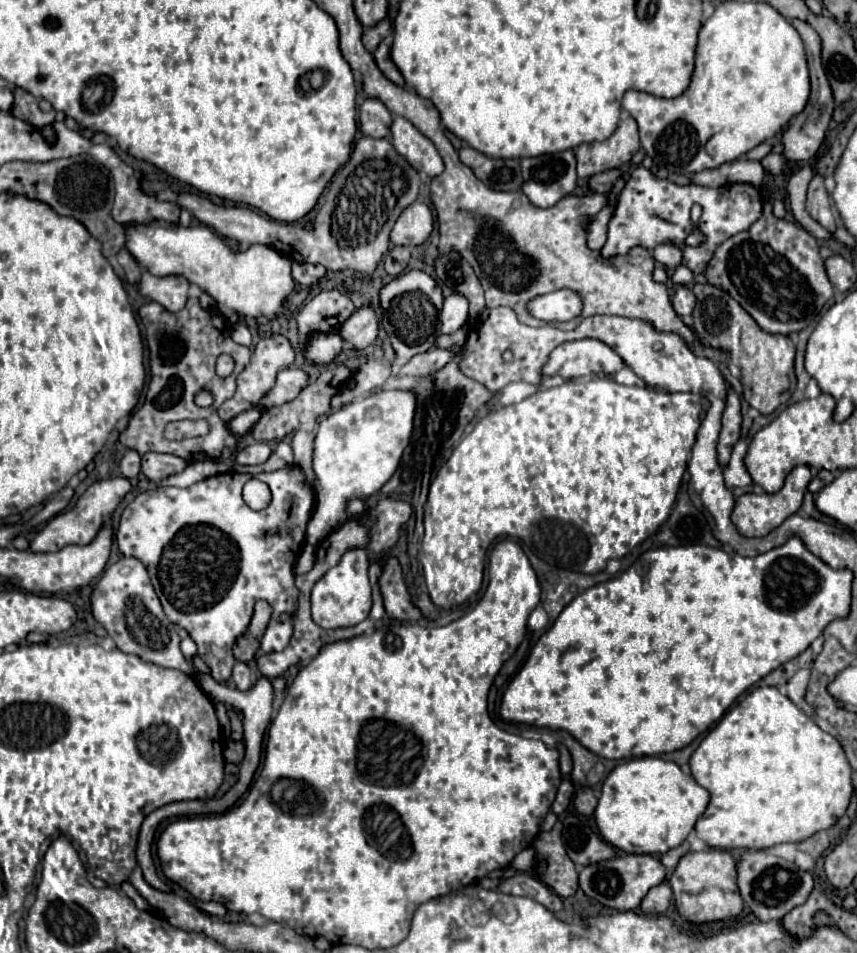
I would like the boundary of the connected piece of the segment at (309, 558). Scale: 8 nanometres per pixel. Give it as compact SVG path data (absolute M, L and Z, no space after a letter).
M305 545L299 559L297 559L297 565L295 565L295 571L297 573L307 573L315 563L315 547L313 545Z

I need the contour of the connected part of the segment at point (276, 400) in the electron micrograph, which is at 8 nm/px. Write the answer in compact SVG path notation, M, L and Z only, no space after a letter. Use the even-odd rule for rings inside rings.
M285 367L277 373L275 387L259 401L259 409L263 411L263 409L269 409L269 407L285 405L285 403L293 401L305 387L307 387L307 373L303 373L299 369ZM291 371L293 371L293 379L291 379ZM295 373L297 373L297 381L295 381Z

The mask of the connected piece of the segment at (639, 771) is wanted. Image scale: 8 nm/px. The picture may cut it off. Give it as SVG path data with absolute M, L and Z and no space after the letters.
M639 757L617 765L601 787L595 821L603 839L625 853L665 853L679 847L703 815L709 793L673 761Z

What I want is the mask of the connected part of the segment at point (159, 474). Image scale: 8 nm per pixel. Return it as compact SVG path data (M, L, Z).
M145 453L141 455L141 471L147 479L159 481L169 475L181 473L187 467L187 463L177 455L165 455L165 453Z

